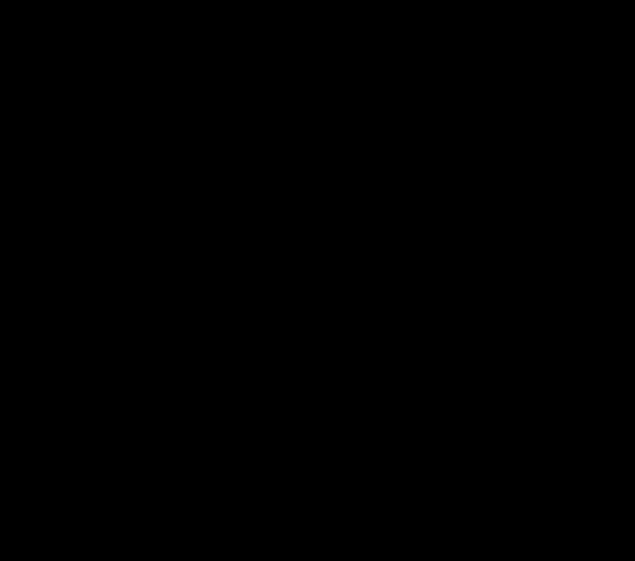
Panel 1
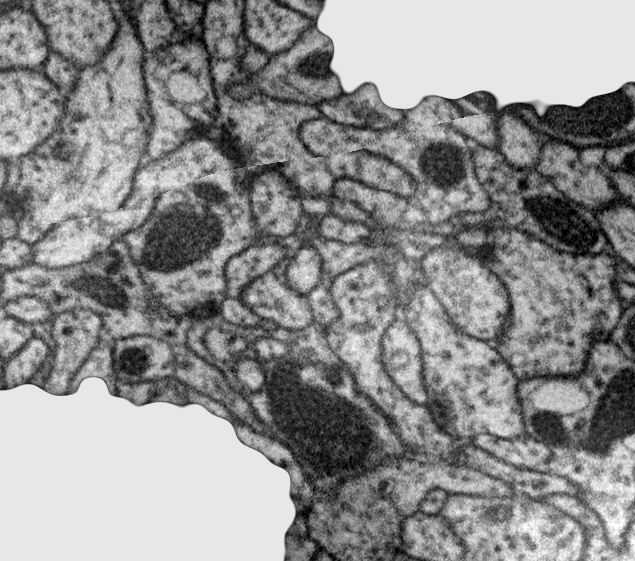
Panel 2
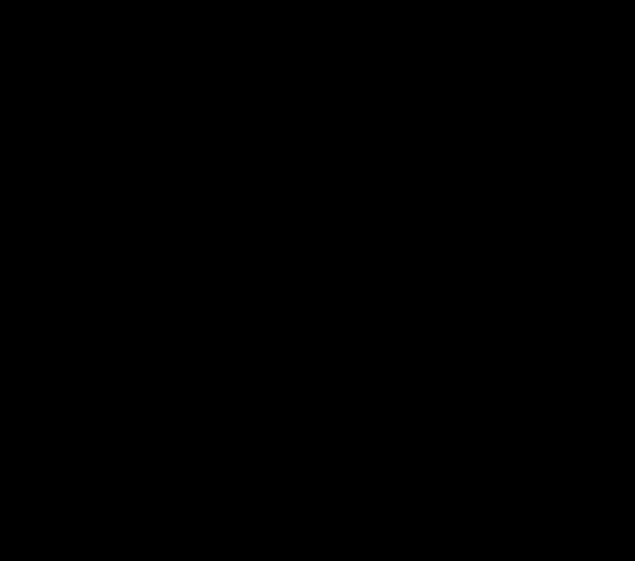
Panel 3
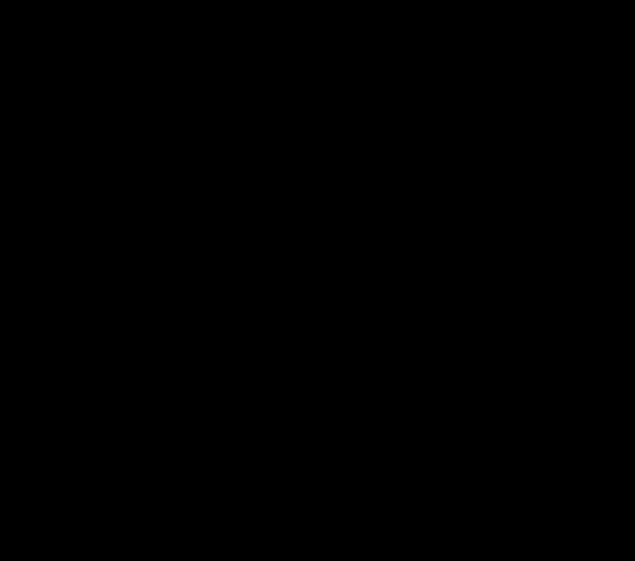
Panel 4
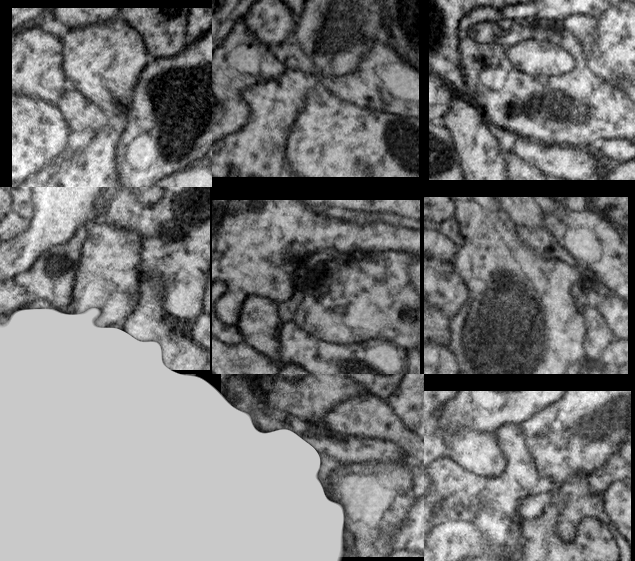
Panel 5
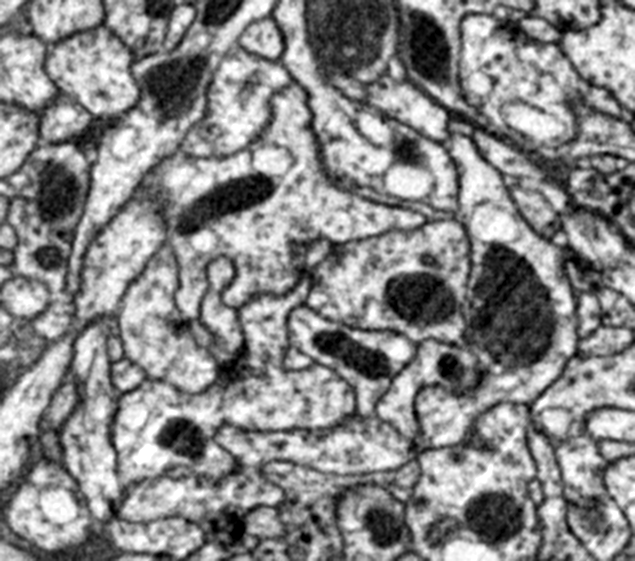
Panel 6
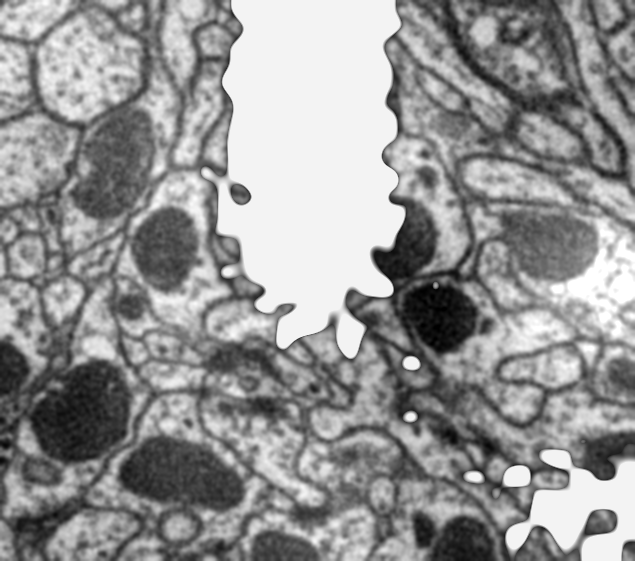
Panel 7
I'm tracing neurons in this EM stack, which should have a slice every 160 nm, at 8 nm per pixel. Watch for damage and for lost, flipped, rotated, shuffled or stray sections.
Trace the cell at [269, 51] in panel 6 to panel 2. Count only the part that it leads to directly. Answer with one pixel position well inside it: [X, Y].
[273, 27]

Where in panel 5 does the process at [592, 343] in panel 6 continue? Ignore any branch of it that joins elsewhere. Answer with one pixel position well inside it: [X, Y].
[621, 352]

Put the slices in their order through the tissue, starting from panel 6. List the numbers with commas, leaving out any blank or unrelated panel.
6, 5, 2, 7

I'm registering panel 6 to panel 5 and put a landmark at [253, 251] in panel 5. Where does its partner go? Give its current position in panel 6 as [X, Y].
[257, 238]

